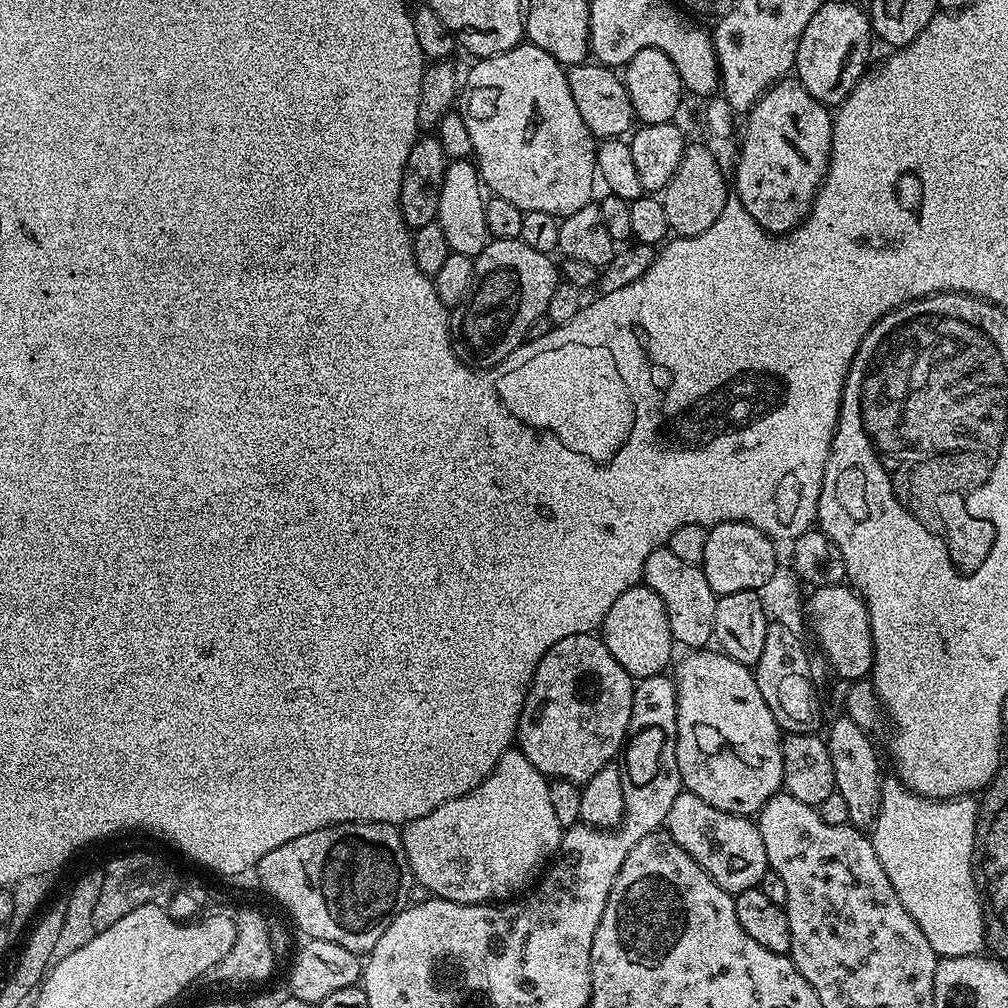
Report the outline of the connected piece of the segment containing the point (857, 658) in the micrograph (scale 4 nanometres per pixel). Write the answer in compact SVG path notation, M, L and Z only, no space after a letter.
M841 584L820 588L809 600L807 598L806 628L812 631L817 646L828 655L833 670L845 682L853 682L865 679L871 673L872 631L868 625L868 607L851 587Z

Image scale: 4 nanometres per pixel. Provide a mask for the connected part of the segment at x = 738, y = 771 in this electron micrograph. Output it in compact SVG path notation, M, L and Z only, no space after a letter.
M692 650L687 653L688 657L677 663L674 683L676 686L676 753L678 754L678 770L680 771L681 785L687 791L702 798L720 811L729 812L731 815L751 817L759 813L764 805L775 792L781 791L784 782L784 771L782 770L782 729L778 722L774 722L774 714L770 714L770 706L766 706L766 698L762 698L762 690L758 690L753 669L746 664L739 664L734 658L725 656L720 650Z

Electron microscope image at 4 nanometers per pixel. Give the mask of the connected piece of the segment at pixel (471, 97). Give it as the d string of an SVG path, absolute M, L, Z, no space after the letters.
M521 42L497 56L477 59L475 63L468 77L462 80L462 115L483 187L492 196L514 202L514 206L524 212L542 210L542 214L563 218L574 214L574 210L582 210L582 206L593 199L592 183L598 180L598 144L586 122L582 122L578 106L574 106L568 72L550 54L546 54L546 50L527 42Z

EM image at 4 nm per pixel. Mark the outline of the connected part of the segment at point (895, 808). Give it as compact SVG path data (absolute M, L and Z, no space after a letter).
M899 790L893 796L885 795L880 801L880 813L871 825L870 839L890 878L890 886L898 894L902 906L914 922L926 934L926 942L935 950L937 957L974 956L982 947L980 941L980 915L976 899L982 894L978 887L978 876L974 871L976 854L976 821L978 808L968 798L930 800L907 790Z

